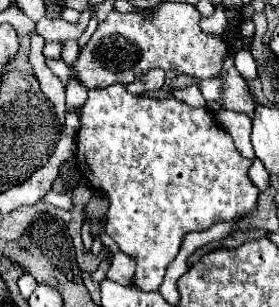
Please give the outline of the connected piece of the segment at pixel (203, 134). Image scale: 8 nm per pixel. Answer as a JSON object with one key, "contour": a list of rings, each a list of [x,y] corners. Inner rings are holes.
{"contour":[[[116,83],[116,85],[110,85],[106,89],[90,89],[88,91],[88,99],[86,103],[80,107],[80,131],[76,135],[76,147],[78,147],[78,153],[76,153],[76,167],[80,171],[80,175],[84,179],[88,179],[88,183],[94,187],[94,189],[100,189],[108,195],[110,199],[110,209],[108,209],[108,221],[106,221],[106,233],[112,237],[112,241],[118,245],[118,249],[132,257],[136,261],[136,273],[134,273],[134,285],[138,285],[142,291],[156,291],[164,279],[164,273],[166,273],[166,267],[168,263],[178,255],[178,249],[180,249],[180,243],[184,239],[186,233],[192,233],[192,231],[204,231],[208,227],[212,227],[214,223],[218,221],[230,221],[234,219],[236,215],[244,215],[244,213],[252,213],[256,209],[256,199],[258,199],[258,187],[254,187],[254,183],[250,181],[248,177],[248,169],[252,165],[250,159],[244,159],[236,147],[234,147],[234,141],[230,137],[230,133],[226,133],[214,113],[206,107],[202,109],[194,109],[190,105],[186,105],[184,101],[178,101],[174,97],[170,99],[150,99],[150,97],[142,97],[142,95],[132,95],[126,91],[124,85]]]}

